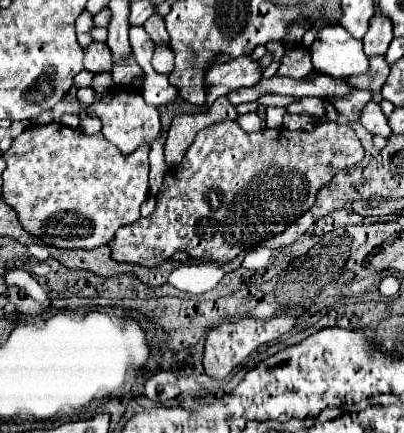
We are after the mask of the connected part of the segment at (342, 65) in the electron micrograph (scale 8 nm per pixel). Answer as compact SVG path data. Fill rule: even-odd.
M329 25L323 27L317 37L315 43L309 49L311 53L311 61L313 61L313 69L323 73L323 75L331 75L337 79L347 79L347 77L355 77L355 75L363 75L369 71L369 57L365 57L363 53L363 45L359 39L353 39L347 31L343 31L343 27L339 25Z

